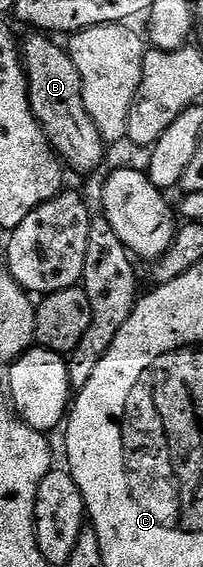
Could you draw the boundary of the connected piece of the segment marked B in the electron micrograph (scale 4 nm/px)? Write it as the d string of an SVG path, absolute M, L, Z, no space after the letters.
M42 32L31 33L27 42L21 43L22 66L26 69L26 83L30 97L30 111L46 133L54 153L67 167L78 174L90 174L102 162L108 149L92 116L86 111L82 99L80 72L70 58L69 49L57 46L53 37Z

